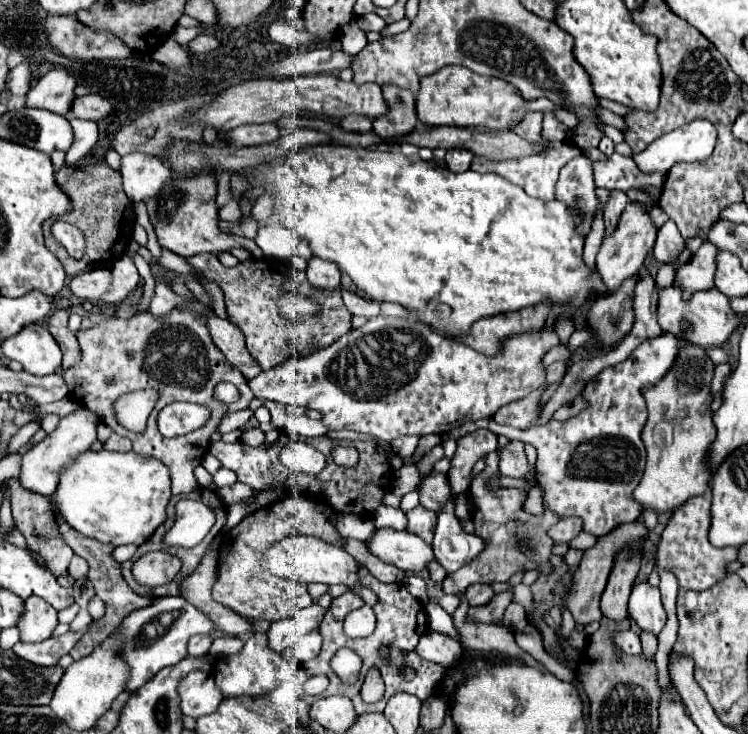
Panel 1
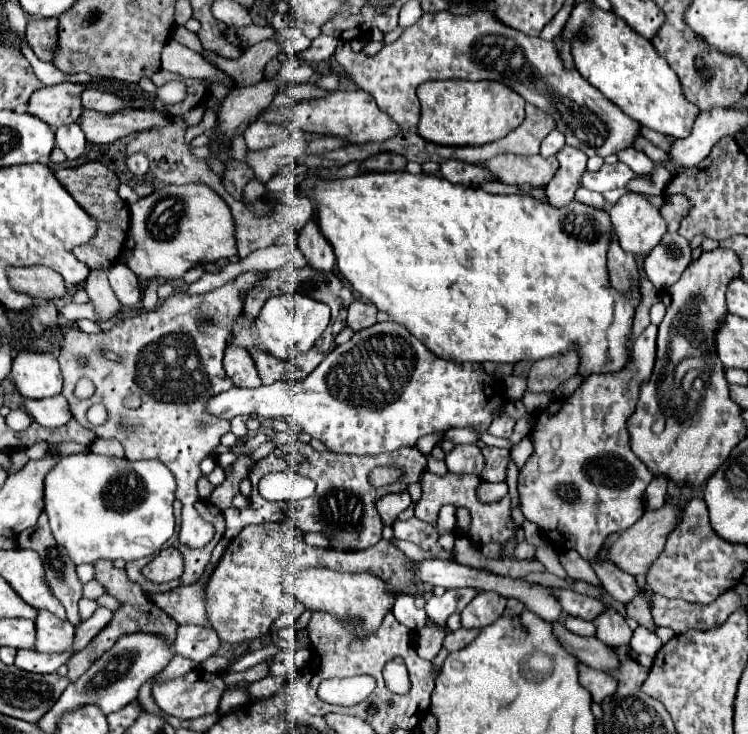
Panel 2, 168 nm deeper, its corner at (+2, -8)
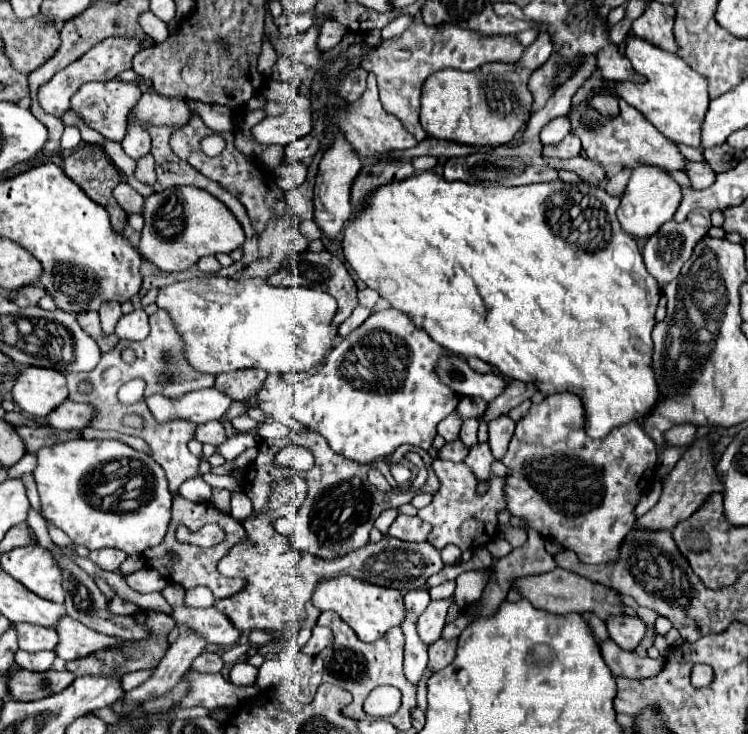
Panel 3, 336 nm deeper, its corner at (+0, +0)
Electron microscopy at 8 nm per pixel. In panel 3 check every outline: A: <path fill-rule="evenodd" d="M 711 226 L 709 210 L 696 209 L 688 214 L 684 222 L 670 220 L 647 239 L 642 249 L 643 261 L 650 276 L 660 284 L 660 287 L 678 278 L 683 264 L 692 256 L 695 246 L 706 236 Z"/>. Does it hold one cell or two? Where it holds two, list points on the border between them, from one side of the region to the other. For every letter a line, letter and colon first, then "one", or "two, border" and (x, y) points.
A: one

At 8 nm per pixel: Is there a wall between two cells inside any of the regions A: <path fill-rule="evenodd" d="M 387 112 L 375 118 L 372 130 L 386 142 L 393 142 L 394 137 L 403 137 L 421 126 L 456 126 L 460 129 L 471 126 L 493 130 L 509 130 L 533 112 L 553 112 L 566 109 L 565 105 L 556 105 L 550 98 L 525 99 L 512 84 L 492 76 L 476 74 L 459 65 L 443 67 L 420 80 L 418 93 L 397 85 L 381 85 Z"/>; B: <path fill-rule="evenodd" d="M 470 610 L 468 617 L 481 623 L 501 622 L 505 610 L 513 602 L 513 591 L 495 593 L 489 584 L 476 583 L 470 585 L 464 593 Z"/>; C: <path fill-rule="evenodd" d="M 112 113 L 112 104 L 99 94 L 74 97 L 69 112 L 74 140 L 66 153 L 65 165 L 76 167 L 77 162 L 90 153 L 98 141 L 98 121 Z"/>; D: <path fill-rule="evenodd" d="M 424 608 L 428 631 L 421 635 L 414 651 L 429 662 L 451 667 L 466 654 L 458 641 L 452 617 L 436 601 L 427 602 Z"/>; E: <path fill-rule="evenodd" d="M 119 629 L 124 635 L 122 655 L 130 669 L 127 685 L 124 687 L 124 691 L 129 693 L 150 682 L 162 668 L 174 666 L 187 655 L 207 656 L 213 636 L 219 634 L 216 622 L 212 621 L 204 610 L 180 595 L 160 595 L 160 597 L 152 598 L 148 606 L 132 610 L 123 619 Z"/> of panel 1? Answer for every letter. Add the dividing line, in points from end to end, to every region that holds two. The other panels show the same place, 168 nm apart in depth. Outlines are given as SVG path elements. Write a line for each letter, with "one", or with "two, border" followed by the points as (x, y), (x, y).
A: two, border (416, 93), (415, 112), (419, 124)
B: two, border (495, 593), (487, 603), (470, 607)
C: two, border (70, 119), (75, 117), (97, 122)
D: two, border (428, 629), (441, 631), (457, 639)
E: two, border (212, 636), (205, 633), (194, 635), (187, 643), (188, 654)

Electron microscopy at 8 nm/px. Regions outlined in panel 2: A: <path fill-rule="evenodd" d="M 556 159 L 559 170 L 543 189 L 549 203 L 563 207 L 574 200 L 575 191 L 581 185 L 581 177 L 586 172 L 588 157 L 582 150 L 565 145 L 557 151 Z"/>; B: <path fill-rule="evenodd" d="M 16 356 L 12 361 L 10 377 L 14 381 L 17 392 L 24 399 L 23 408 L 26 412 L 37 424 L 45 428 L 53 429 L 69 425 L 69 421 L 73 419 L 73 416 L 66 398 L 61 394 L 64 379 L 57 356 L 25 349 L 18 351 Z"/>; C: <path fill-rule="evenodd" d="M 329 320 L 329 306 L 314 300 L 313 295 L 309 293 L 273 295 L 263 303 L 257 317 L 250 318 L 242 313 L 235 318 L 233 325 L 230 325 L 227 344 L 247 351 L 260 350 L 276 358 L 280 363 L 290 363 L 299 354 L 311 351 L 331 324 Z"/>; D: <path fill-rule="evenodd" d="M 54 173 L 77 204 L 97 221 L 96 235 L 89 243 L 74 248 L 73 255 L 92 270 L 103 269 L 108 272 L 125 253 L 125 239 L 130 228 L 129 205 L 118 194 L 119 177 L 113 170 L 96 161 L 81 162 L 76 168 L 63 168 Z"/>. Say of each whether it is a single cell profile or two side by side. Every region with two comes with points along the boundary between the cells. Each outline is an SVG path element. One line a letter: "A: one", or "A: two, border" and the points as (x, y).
A: one
B: two, border (60, 394), (40, 399), (24, 399)
C: one
D: one

